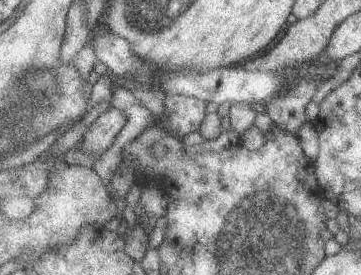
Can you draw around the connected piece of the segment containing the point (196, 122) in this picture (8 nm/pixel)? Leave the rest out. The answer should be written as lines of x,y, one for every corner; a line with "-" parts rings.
166,94
163,102
163,118
155,115
153,127
159,125
177,139
183,139
193,131
200,131
208,115
206,101
183,94

